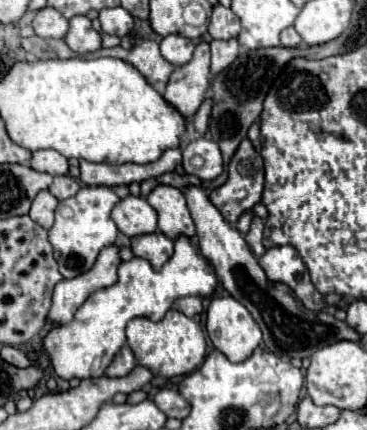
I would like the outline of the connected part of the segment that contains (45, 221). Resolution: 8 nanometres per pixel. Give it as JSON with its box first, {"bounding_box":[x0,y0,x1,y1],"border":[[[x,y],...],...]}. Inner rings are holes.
{"bounding_box":[29,191,57,229],"border":[[[41,191],[33,203],[31,203],[31,211],[29,217],[39,223],[43,229],[49,229],[53,225],[53,215],[55,215],[55,207],[57,207],[57,199],[49,193],[49,191]]]}

